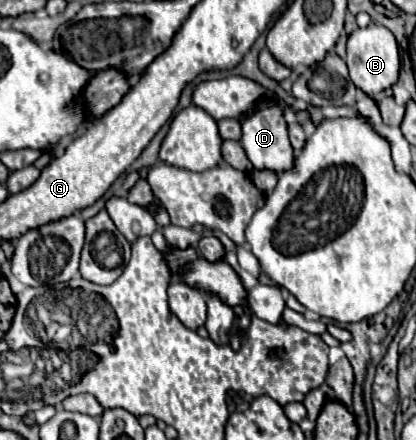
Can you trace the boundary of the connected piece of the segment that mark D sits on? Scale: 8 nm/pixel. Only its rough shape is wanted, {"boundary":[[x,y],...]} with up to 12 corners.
{"boundary":[[280,106],[244,116],[240,144],[256,170],[276,174],[294,156]]}

